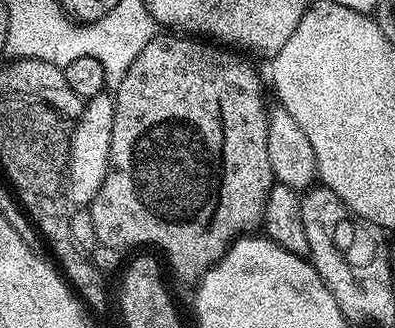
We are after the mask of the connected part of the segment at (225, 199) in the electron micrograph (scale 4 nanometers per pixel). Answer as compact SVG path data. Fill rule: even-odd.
M160 33L150 40L146 47L138 54L138 57L134 58L133 63L130 65L129 69L126 70L126 75L122 78L122 83L114 90L114 102L116 108L114 109L114 133L110 137L110 161L108 162L108 172L106 173L106 179L102 181L102 187L98 189L98 197L94 197L94 201L90 204L97 244L128 249L128 247L134 246L135 243L153 243L154 246L161 247L161 249L164 250L165 256L163 255L163 258L166 260L166 263L166 258L168 258L168 263L172 266L172 271L178 278L192 279L191 281L196 281L223 257L226 253L226 249L234 240L240 238L240 236L245 233L255 232L257 228L261 226L264 210L266 209L266 197L270 193L270 189L274 182L272 178L272 170L270 169L270 155L266 153L266 133L268 132L268 116L270 111L267 106L264 108L264 91L260 88L259 73L256 72L246 60L239 59L239 57L244 58L239 54L233 53L231 50L225 49L223 46L213 45L211 42L201 41L196 37L181 37L176 33Z

